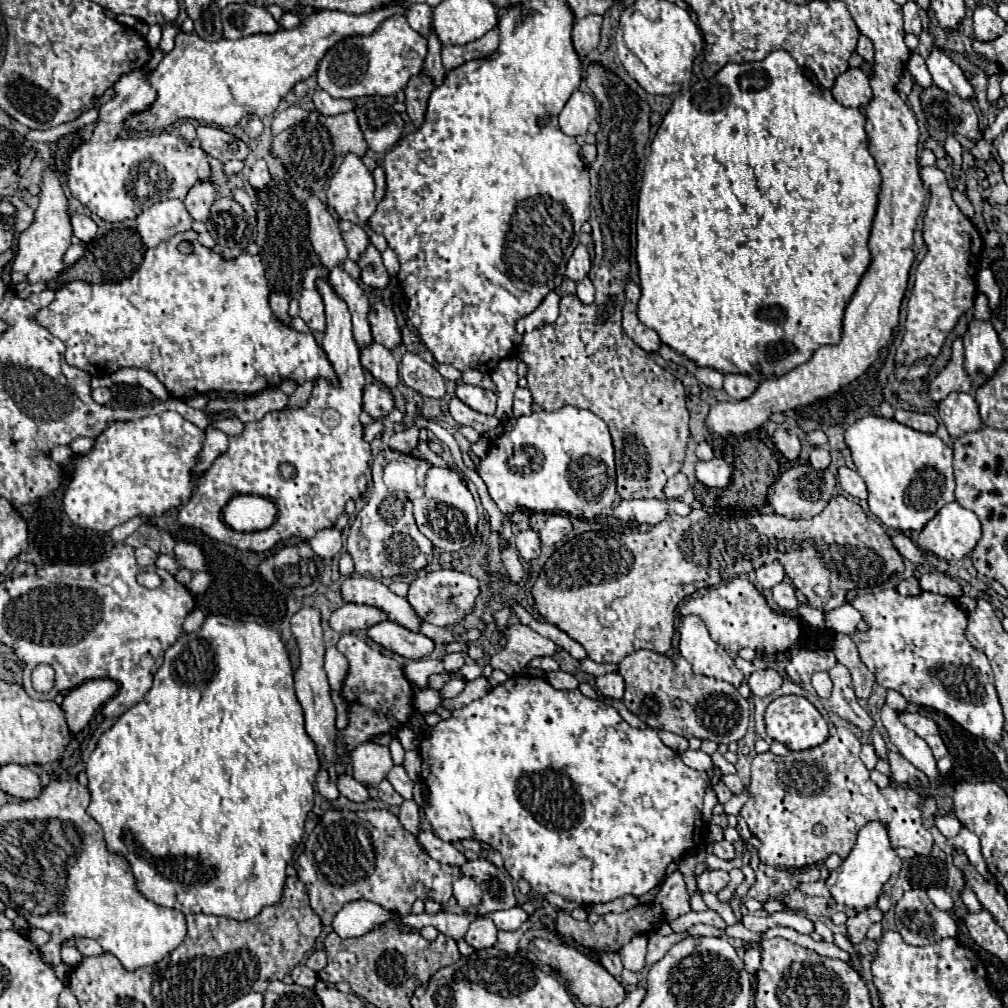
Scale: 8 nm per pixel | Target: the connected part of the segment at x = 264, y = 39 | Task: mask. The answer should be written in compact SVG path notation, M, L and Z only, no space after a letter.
M386 6L370 14L318 12L306 16L294 30L276 34L252 34L240 40L206 42L196 32L178 32L176 44L166 58L148 72L148 84L156 90L156 102L124 120L124 130L152 132L162 130L176 120L198 120L212 126L236 126L242 116L268 116L278 102L294 88L296 82L314 74L320 58L342 38L354 34L372 34L378 24L392 16L404 14L402 6Z

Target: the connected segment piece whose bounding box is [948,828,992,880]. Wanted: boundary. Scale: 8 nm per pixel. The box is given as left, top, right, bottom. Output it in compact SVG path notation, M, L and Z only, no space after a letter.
M962 828L956 837L948 840L948 844L951 848L964 852L968 856L968 860L976 866L976 870L986 880L992 880L992 874L988 872L988 868L984 864L984 858L982 858L982 852L980 852L980 840L976 834L972 834L970 830Z

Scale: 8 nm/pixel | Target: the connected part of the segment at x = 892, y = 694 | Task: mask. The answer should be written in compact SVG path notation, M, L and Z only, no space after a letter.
M888 690L886 704L888 704L888 706L892 706L896 712L904 712L904 710L906 710L906 706L908 706L908 702L904 700L904 696L902 696L900 692L896 692L896 690Z

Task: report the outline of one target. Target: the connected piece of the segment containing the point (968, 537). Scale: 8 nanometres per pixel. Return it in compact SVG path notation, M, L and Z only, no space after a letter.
M958 502L946 504L920 532L916 546L944 560L960 560L980 540L980 520Z

